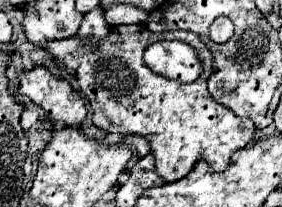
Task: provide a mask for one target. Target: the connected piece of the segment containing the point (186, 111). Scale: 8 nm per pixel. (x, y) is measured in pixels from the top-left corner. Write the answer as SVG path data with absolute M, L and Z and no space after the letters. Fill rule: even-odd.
M116 25L116 27L110 27L110 33L102 41L98 41L98 45L94 49L88 43L80 41L78 35L74 35L74 37L62 39L60 43L48 43L46 51L50 55L54 55L62 65L66 65L68 69L74 71L80 91L84 93L84 97L88 99L88 103L94 109L94 125L96 127L100 127L108 133L136 133L142 137L154 135L154 139L148 139L148 141L152 143L152 155L156 157L156 173L168 183L188 175L198 159L206 159L214 171L224 171L230 165L230 157L254 139L252 121L236 117L230 109L216 103L212 99L212 95L208 93L206 81L212 73L212 57L210 57L208 47L190 31L152 33L146 25ZM170 39L178 39L188 45L194 45L194 49L198 49L196 51L198 55L206 55L206 67L202 69L202 75L194 83L186 85L186 83L178 83L178 81L160 77L144 65L144 59L142 59L144 49L156 41L170 41Z

